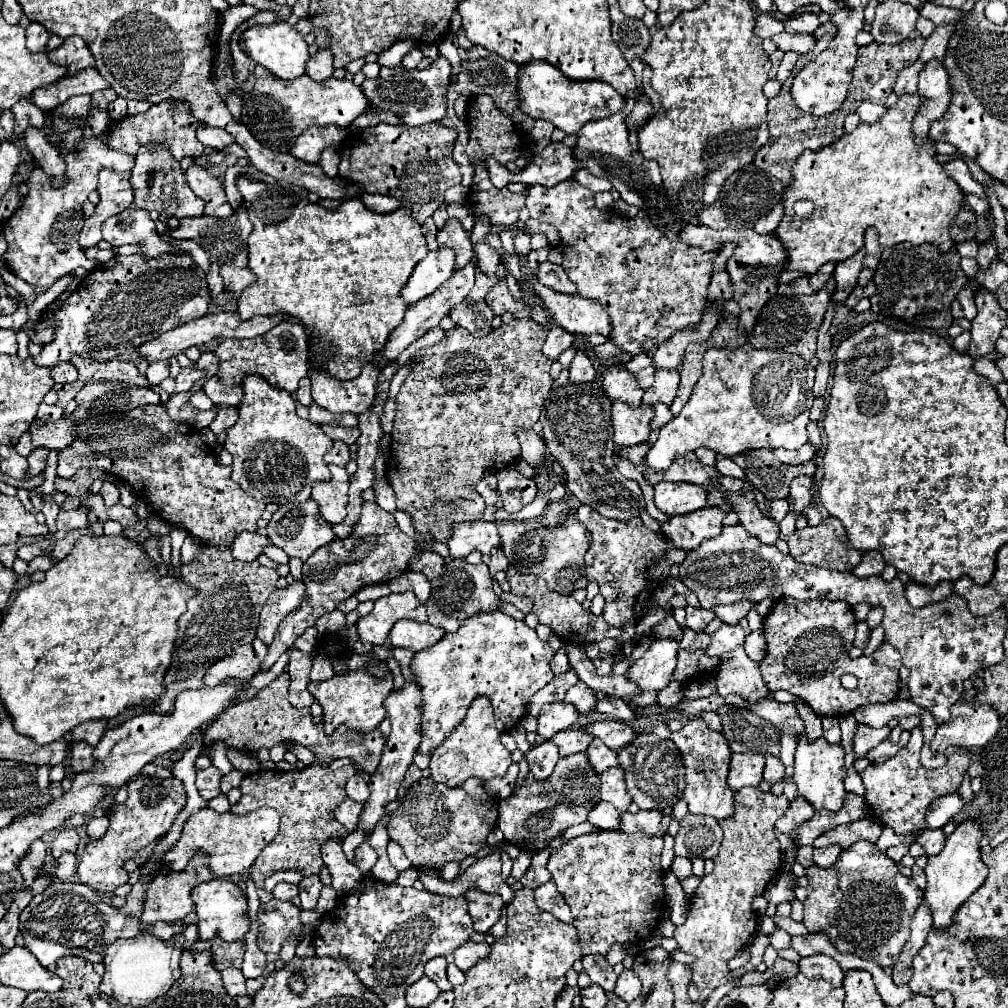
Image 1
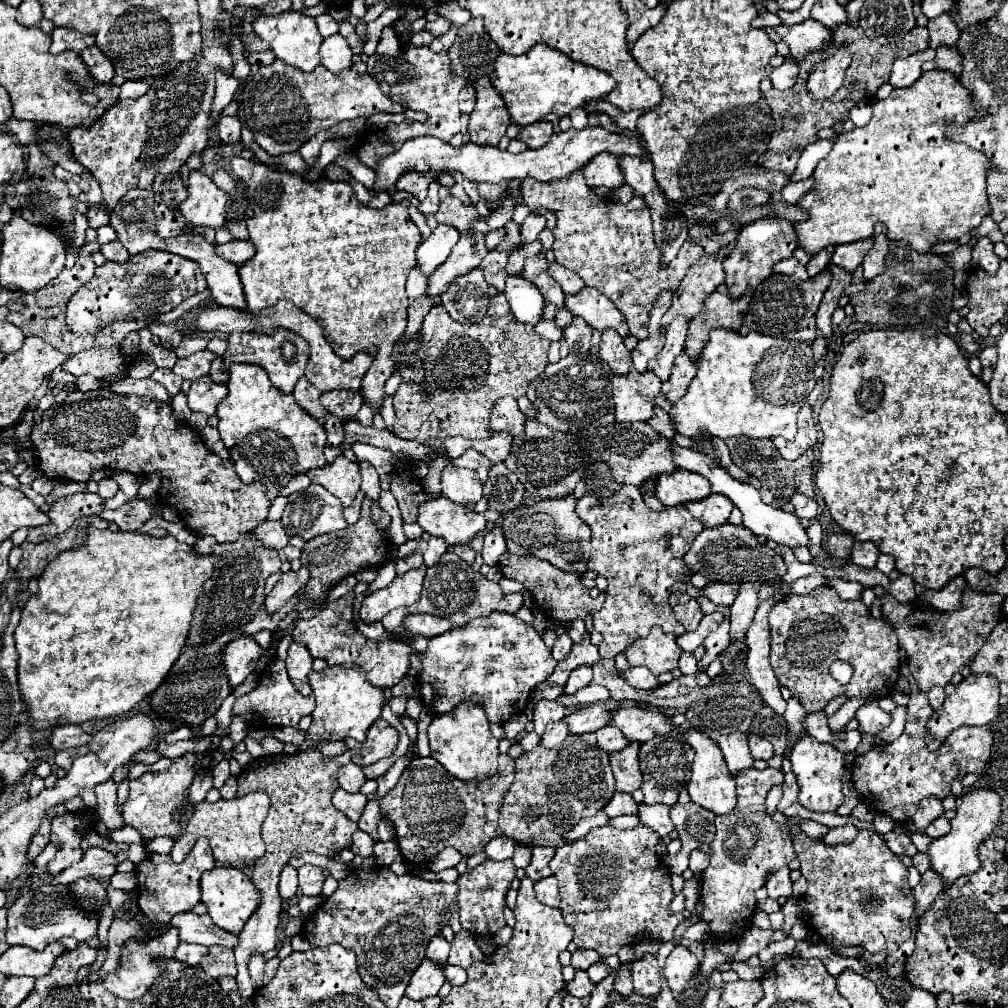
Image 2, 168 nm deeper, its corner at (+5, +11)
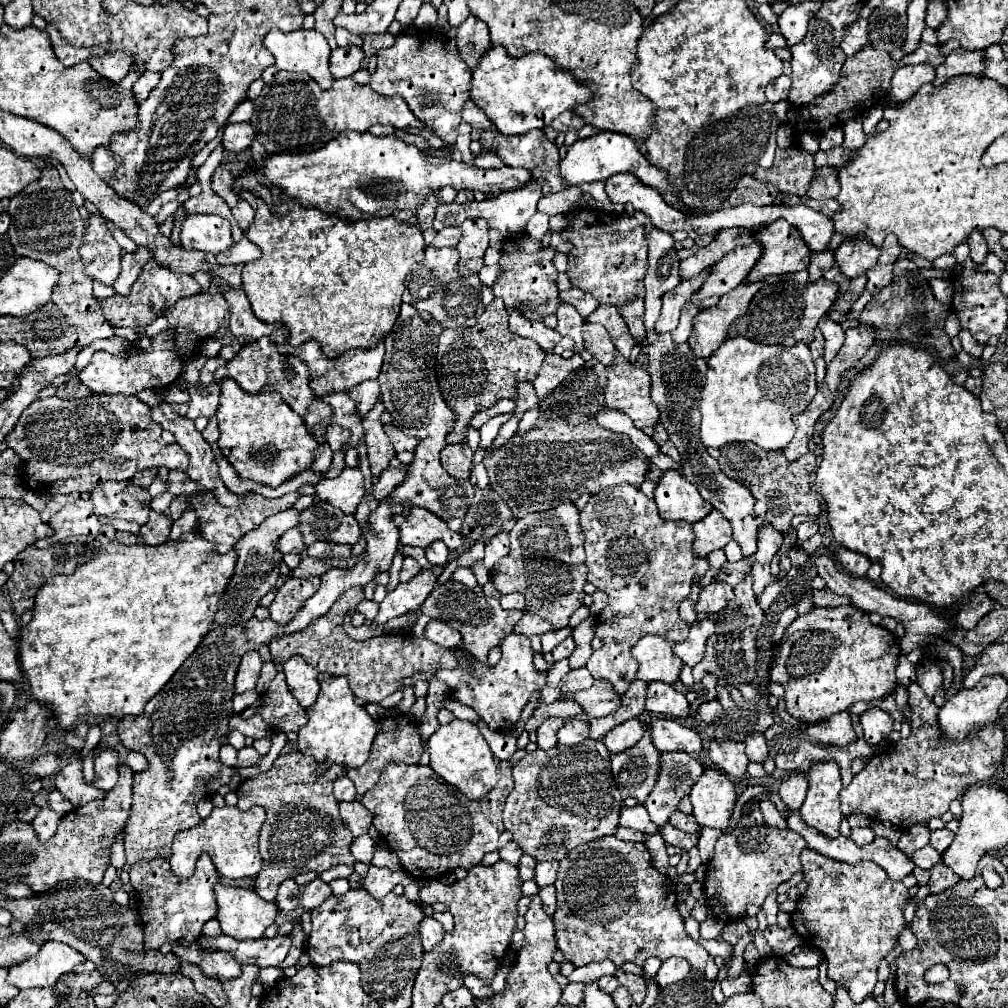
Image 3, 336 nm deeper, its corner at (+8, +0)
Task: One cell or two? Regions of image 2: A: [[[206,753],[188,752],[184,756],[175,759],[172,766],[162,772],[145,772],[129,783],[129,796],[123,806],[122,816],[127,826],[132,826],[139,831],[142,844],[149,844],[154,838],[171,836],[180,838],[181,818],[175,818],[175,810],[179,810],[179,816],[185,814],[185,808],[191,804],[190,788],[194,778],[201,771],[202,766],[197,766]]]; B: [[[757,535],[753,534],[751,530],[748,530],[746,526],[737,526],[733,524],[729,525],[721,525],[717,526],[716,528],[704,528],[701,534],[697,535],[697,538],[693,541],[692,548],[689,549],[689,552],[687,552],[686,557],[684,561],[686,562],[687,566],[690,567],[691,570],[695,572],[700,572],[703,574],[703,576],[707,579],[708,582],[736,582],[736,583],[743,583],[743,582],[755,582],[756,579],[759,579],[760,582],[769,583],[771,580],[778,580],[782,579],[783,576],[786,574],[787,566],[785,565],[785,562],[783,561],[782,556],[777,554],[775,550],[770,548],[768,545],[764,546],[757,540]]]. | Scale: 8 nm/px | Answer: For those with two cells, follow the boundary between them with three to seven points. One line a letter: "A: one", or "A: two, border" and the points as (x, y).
A: one
B: one

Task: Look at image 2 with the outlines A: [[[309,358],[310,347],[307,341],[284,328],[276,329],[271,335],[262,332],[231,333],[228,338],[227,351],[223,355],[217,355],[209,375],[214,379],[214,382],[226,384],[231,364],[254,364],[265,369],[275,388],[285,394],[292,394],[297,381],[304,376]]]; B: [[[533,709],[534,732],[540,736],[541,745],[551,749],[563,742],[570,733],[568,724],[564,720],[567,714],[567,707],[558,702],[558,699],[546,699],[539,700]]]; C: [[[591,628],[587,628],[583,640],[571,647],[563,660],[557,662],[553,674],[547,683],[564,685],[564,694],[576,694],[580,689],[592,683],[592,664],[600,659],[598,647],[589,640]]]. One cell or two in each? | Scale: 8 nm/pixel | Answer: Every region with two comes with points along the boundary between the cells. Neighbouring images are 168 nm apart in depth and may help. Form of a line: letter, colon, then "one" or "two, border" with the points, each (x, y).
A: one
B: two, border (563, 719), (552, 721), (545, 728), (542, 736)
C: two, border (591, 665), (589, 663), (578, 665), (568, 675), (565, 684)

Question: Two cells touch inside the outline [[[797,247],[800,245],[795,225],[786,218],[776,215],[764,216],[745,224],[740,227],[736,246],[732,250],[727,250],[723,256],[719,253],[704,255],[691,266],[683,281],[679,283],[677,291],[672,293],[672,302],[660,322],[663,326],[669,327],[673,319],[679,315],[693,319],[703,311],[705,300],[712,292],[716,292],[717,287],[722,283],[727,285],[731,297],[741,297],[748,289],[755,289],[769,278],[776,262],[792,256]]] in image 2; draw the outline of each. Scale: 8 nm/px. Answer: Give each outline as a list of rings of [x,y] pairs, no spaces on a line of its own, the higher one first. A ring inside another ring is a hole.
[[[764,216],[740,227],[740,234],[736,239],[736,246],[725,257],[724,269],[728,294],[739,298],[748,289],[755,289],[761,282],[769,278],[773,266],[780,260],[793,255],[794,250],[800,247],[794,223],[780,216]]]
[[[730,250],[723,256],[719,253],[704,255],[691,266],[683,281],[679,283],[677,291],[672,293],[672,302],[660,320],[663,326],[669,327],[679,315],[693,319],[703,311],[705,300],[724,283],[724,261],[727,255],[730,255]]]

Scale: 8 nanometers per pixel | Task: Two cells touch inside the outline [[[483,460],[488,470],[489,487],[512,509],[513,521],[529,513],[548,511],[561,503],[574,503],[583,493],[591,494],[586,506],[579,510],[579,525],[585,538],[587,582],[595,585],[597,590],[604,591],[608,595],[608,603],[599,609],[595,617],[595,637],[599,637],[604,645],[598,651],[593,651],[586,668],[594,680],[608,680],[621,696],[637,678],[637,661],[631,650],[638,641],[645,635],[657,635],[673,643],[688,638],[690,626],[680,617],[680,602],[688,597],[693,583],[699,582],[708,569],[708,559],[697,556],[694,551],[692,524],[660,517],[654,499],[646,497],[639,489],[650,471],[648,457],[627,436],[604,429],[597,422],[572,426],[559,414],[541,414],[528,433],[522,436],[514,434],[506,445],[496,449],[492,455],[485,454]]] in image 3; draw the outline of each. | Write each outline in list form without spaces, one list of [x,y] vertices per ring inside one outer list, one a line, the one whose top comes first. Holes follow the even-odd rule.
[[[553,412],[541,414],[528,433],[522,436],[514,434],[506,445],[496,449],[492,455],[485,454],[483,460],[488,470],[489,487],[512,509],[513,521],[526,517],[529,513],[548,511],[561,503],[574,503],[583,493],[600,493],[624,484],[639,488],[651,467],[648,457],[627,436],[604,429],[597,422],[572,426],[565,418]]]
[[[618,485],[591,494],[586,506],[579,510],[579,525],[585,538],[587,582],[608,595],[606,607],[599,609],[595,617],[595,637],[599,637],[604,645],[598,651],[593,651],[586,668],[594,680],[608,680],[621,696],[637,678],[637,661],[631,650],[638,641],[645,635],[657,635],[673,643],[680,643],[688,638],[690,626],[680,617],[680,602],[688,597],[693,583],[699,582],[706,574],[708,559],[697,556],[694,551],[692,524],[683,520],[662,519],[654,499],[646,497],[638,487],[632,485]]]

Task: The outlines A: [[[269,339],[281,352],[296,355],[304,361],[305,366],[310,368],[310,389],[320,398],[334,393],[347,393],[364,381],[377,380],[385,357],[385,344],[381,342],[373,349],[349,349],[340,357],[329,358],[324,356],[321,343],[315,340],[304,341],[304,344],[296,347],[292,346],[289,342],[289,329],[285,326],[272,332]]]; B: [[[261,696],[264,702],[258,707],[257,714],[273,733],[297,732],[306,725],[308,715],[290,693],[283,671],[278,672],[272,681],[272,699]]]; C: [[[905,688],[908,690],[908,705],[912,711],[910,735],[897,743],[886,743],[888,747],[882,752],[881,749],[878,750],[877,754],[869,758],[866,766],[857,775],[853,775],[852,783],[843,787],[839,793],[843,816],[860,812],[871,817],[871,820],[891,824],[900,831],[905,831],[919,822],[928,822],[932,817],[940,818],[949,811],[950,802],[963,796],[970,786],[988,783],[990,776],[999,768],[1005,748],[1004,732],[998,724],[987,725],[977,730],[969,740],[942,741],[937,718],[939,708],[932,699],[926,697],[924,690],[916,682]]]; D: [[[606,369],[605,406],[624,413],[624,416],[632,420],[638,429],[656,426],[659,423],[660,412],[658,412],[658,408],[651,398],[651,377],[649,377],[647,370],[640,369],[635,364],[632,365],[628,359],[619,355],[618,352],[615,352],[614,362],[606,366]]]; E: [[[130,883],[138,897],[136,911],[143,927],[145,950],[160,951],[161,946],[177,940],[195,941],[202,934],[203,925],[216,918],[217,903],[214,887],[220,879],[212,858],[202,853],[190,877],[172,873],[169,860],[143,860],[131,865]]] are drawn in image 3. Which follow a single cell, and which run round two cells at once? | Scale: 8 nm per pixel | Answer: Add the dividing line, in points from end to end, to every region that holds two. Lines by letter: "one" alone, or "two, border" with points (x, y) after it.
A: one
B: one
C: one
D: one
E: one

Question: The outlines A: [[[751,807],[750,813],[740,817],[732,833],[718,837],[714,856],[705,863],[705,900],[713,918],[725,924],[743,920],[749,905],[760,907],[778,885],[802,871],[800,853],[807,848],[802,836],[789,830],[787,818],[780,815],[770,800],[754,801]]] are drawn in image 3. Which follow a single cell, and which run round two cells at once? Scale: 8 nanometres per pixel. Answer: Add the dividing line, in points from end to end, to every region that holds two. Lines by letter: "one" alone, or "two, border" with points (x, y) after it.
A: two, border (760, 803), (758, 806), (761, 815), (771, 825), (788, 830)

